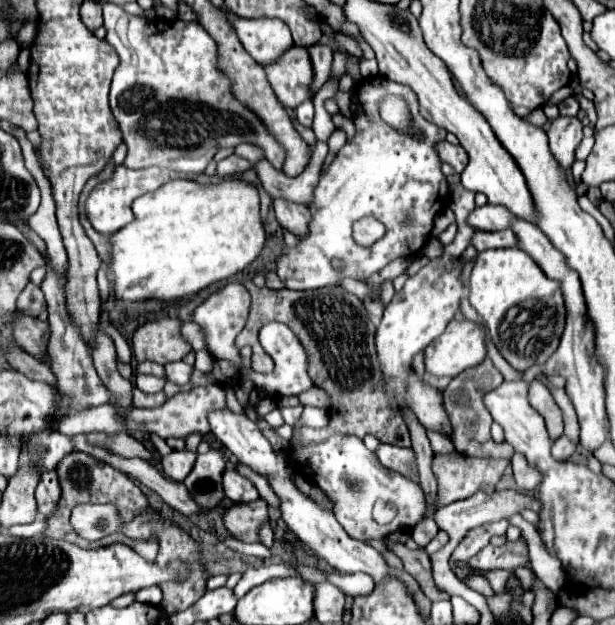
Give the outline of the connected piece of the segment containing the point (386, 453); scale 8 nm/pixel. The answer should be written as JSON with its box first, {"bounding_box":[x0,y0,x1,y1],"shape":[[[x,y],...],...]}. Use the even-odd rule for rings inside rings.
{"bounding_box":[376,444,414,478],"shape":[[[380,444],[376,450],[376,456],[380,458],[382,466],[404,474],[406,478],[410,478],[410,474],[406,474],[406,466],[410,466],[410,458],[414,458],[412,448],[400,448],[400,446],[392,446],[392,444]]]}

